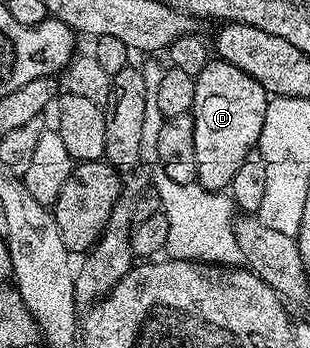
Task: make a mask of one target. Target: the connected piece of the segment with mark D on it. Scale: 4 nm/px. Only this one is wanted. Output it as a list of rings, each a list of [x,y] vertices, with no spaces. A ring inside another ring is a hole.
[[[212,58],[210,63],[195,76],[195,132],[193,133],[193,150],[197,152],[197,182],[210,191],[222,192],[230,188],[233,177],[237,177],[237,169],[241,169],[241,161],[251,151],[256,150],[261,137],[261,125],[265,125],[265,109],[269,102],[269,94],[249,73],[243,72],[233,64],[221,58]]]

